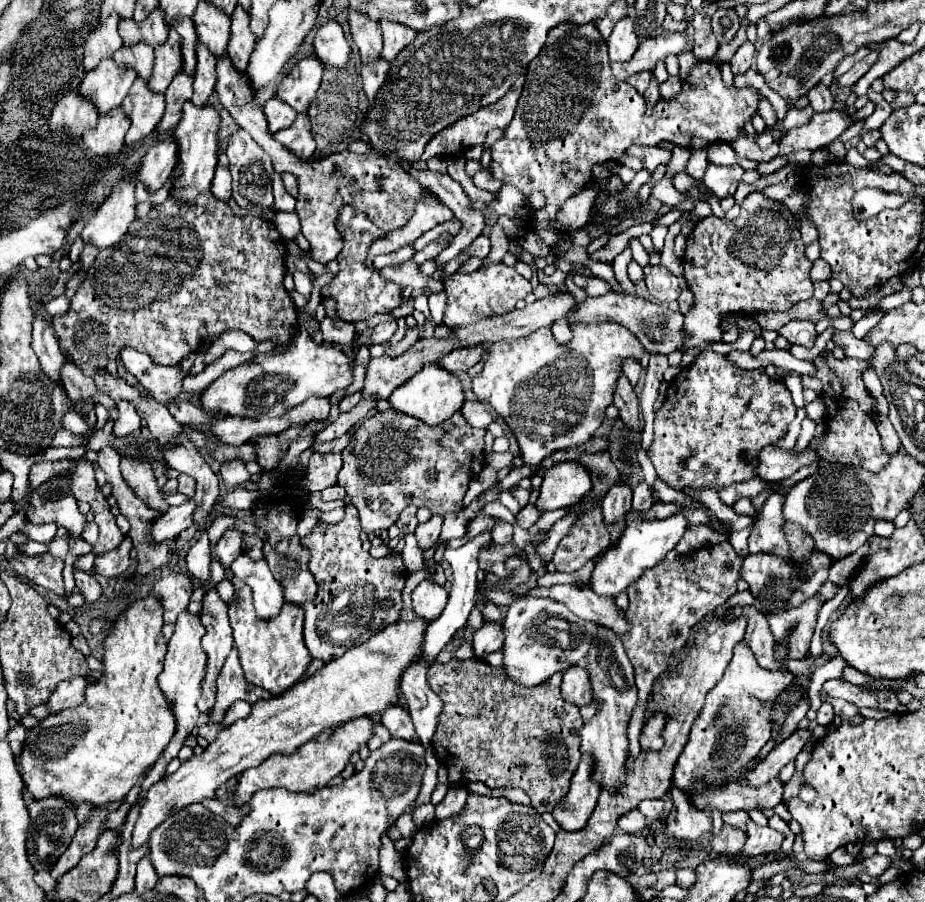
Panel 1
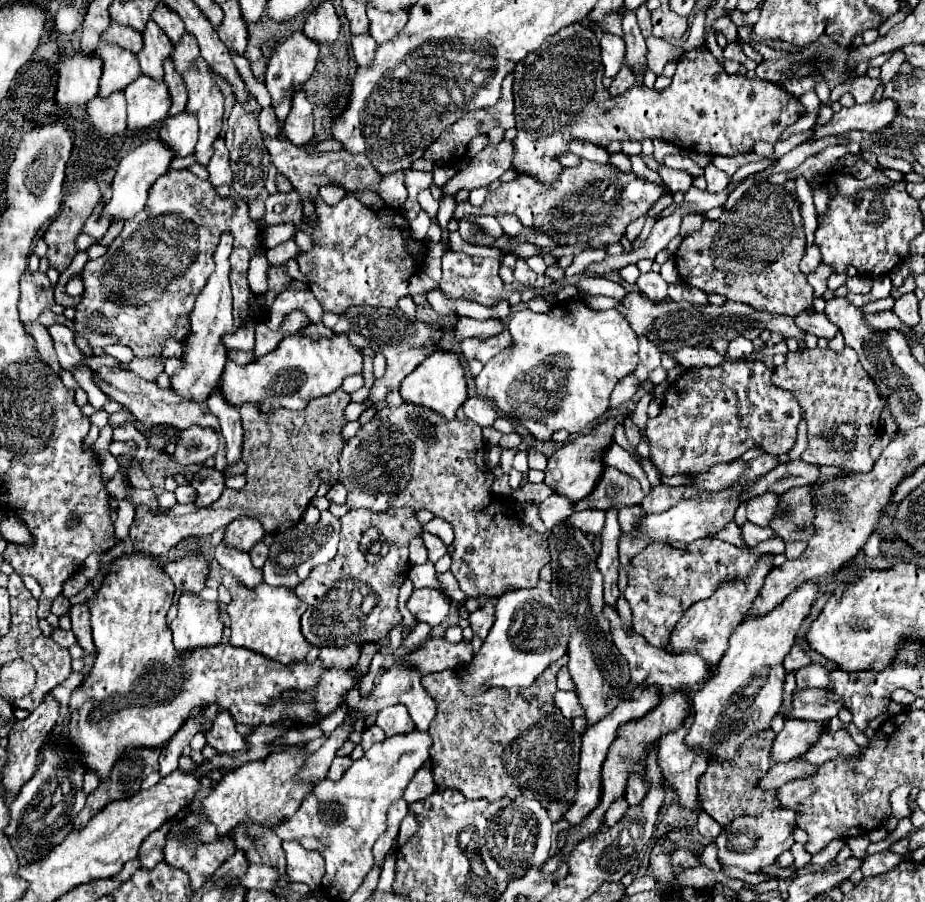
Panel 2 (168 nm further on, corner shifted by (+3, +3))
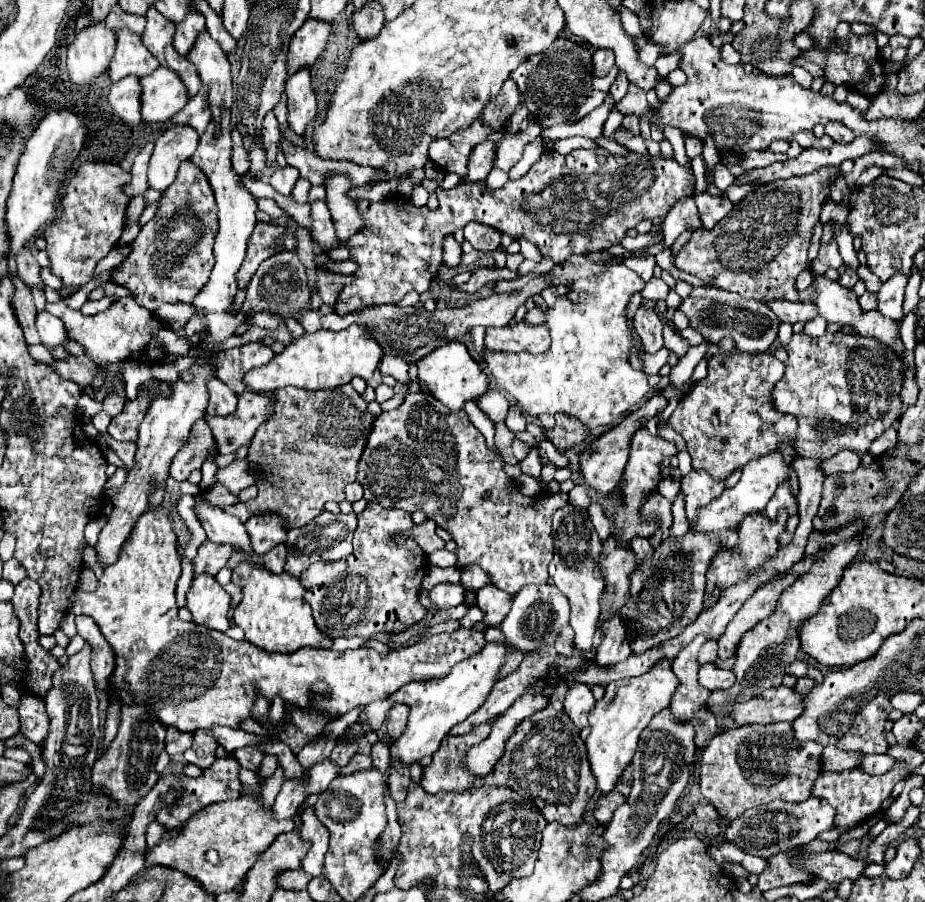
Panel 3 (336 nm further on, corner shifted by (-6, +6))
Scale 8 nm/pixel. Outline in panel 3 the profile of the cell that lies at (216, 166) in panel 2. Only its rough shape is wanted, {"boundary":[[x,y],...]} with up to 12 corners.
{"boundary":[[232,131],[232,169],[238,177],[248,173],[250,163],[242,147],[242,135]]}

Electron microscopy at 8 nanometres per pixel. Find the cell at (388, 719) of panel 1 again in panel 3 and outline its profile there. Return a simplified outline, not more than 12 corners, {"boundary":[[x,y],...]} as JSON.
{"boundary":[[394,703],[386,729],[392,739],[404,733],[410,707]]}

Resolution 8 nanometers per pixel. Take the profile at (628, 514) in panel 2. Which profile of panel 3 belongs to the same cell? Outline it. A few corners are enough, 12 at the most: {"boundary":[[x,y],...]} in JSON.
{"boundary":[[646,537],[630,541],[638,563],[652,555],[654,549]]}

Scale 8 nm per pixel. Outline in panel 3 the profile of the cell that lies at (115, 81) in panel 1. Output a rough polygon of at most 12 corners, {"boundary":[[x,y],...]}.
{"boundary":[[128,29],[116,33],[108,69],[114,83],[146,77],[158,67],[142,39]]}

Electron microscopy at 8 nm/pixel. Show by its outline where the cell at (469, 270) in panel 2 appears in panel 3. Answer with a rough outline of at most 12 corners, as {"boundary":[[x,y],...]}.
{"boundary":[[453,234],[444,239],[444,263],[458,267],[462,247]]}

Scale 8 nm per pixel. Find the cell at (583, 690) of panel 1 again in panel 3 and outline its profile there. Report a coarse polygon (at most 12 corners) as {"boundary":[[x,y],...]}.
{"boundary":[[588,685],[568,689],[564,711],[578,729],[596,699]]}

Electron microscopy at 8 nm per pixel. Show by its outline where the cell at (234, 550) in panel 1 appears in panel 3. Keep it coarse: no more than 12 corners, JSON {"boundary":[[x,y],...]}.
{"boundary":[[276,515],[246,521],[252,547],[264,555],[284,543],[286,525]]}

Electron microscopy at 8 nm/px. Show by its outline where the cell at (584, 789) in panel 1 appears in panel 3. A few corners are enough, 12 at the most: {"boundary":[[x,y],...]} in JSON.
{"boundary":[[672,661],[606,685],[590,713],[590,767],[602,795],[640,733],[670,705]]}

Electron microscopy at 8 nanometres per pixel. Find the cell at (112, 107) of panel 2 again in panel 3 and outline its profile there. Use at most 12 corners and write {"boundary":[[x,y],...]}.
{"boundary":[[140,79],[110,87],[110,107],[128,125],[140,123]]}

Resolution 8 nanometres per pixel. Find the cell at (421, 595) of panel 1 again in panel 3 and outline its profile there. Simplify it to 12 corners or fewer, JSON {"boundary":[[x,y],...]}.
{"boundary":[[440,583],[428,593],[438,609],[464,603],[462,585]]}

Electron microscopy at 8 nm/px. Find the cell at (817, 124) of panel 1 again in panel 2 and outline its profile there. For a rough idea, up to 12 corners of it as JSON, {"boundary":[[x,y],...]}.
{"boundary":[[895,100],[841,108],[815,138],[879,132],[897,118]]}

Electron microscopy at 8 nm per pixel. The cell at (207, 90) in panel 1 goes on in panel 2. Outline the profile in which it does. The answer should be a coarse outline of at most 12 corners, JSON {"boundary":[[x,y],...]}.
{"boundary":[[185,32],[171,54],[175,70],[183,74],[199,56],[197,40]]}

